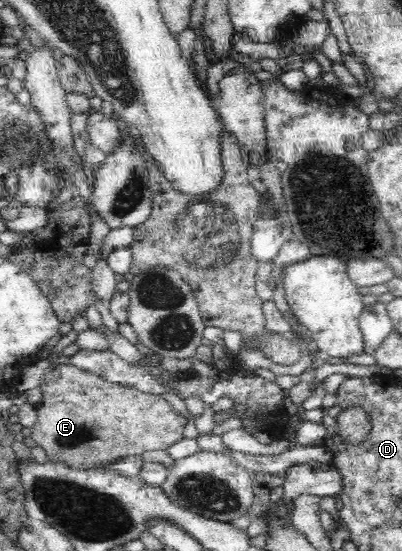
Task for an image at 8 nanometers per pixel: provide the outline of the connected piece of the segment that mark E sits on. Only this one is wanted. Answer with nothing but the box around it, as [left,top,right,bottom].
[28,364,187,468]

